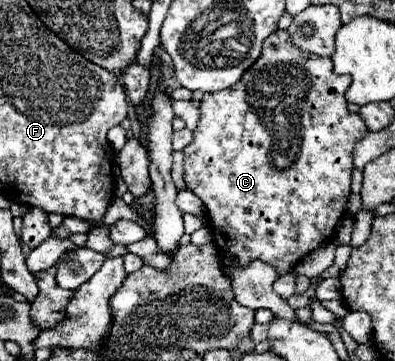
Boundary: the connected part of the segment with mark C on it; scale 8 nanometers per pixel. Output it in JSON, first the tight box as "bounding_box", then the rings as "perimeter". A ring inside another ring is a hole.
{"bounding_box":[184,29,368,275],"perimeter":[[[278,29],[274,35],[266,39],[266,45],[262,47],[262,57],[254,63],[254,69],[234,85],[234,89],[224,89],[218,93],[204,93],[204,99],[200,101],[200,121],[194,131],[194,139],[188,147],[184,147],[184,171],[186,171],[186,185],[192,193],[196,193],[202,203],[208,209],[208,217],[212,221],[212,233],[216,247],[234,257],[240,265],[246,265],[254,259],[262,259],[264,263],[278,269],[280,275],[284,275],[288,269],[292,269],[302,257],[312,253],[316,247],[332,241],[334,229],[342,215],[346,213],[346,201],[350,197],[350,175],[352,175],[352,149],[354,145],[368,133],[366,123],[358,113],[350,113],[346,107],[344,93],[350,85],[348,75],[334,75],[332,71],[332,59],[330,57],[314,57],[312,53],[306,53],[304,49],[298,49],[290,41],[288,29]]]}

